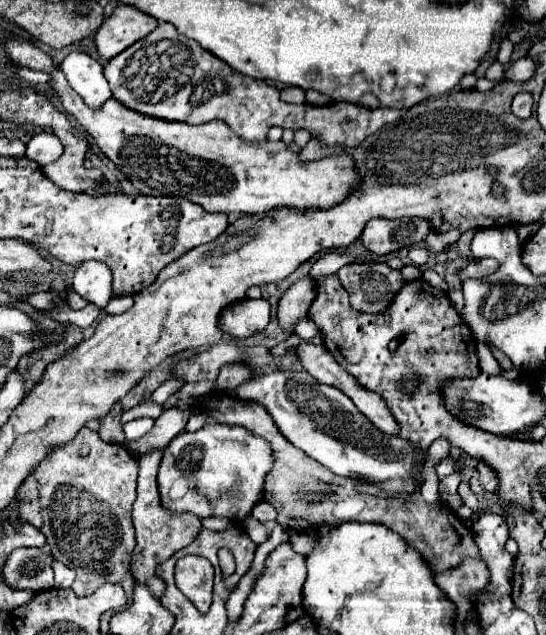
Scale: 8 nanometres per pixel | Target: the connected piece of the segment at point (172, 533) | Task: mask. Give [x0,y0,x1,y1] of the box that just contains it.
[132,449,202,597]

